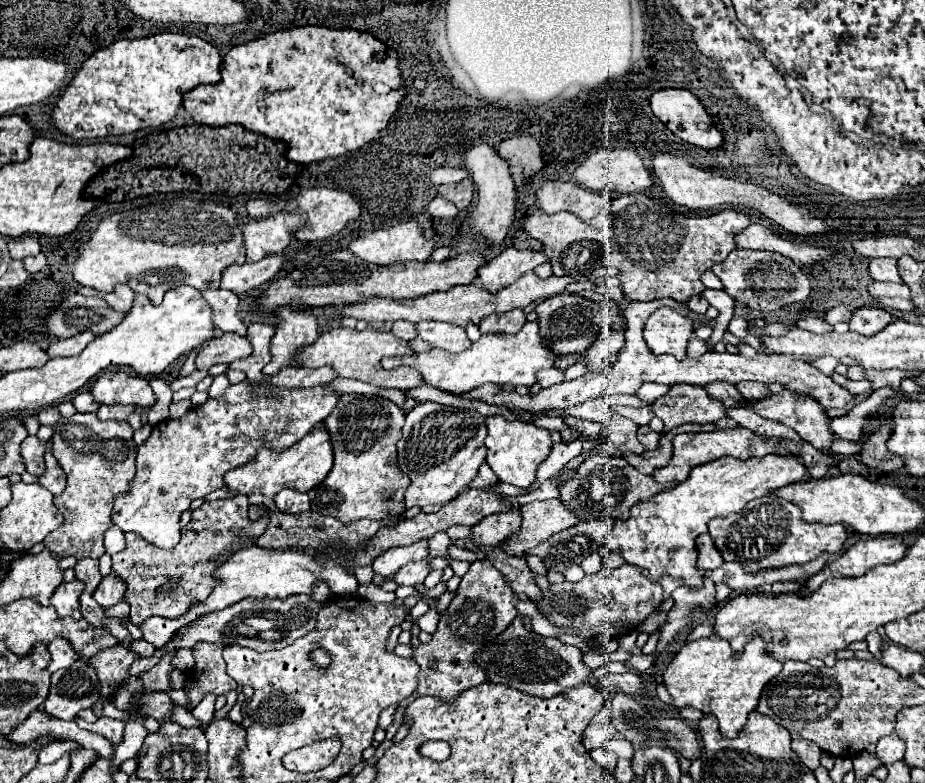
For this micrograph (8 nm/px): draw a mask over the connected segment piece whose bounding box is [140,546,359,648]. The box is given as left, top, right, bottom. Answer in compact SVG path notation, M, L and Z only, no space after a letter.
M250 546L246 550L236 552L236 556L232 556L232 560L226 560L214 572L214 576L218 580L222 580L222 584L218 584L202 604L190 608L190 612L186 612L182 618L176 618L176 620L157 616L148 618L140 626L143 638L154 644L156 648L162 648L162 644L166 644L172 638L172 634L178 632L188 622L200 618L202 614L222 610L222 608L230 606L242 598L248 598L248 596L286 598L292 594L312 594L316 582L326 582L334 596L356 597L359 586L355 576L348 574L342 566L338 566L334 560L330 560L324 554L314 554L314 552L306 554L302 550L264 550L264 548L256 548L256 546Z

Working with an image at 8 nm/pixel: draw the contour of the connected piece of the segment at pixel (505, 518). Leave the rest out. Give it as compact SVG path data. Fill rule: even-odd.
M502 512L486 516L482 522L472 526L472 536L466 540L452 540L454 546L466 548L470 544L476 546L496 546L504 542L508 536L520 532L522 516L520 512Z

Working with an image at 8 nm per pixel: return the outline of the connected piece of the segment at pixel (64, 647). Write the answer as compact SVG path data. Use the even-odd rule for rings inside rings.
M60 636L48 644L48 652L50 652L52 660L50 660L50 664L48 664L46 670L48 670L50 674L54 674L54 672L60 670L60 668L68 668L68 666L78 658L78 654L76 654L74 648L70 646L70 642Z

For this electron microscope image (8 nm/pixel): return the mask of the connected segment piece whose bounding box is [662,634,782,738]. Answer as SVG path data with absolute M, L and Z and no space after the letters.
M714 634L688 642L668 664L662 678L668 694L672 696L674 708L692 706L704 714L712 714L718 718L720 734L724 738L736 738L742 732L748 714L756 708L762 688L780 670L782 662L772 660L766 654L766 644L758 634L754 634L754 638L746 644L738 660L732 660L730 644Z

